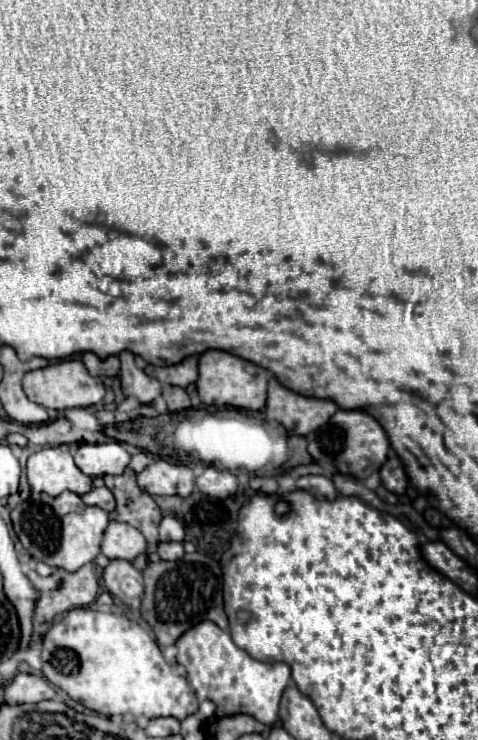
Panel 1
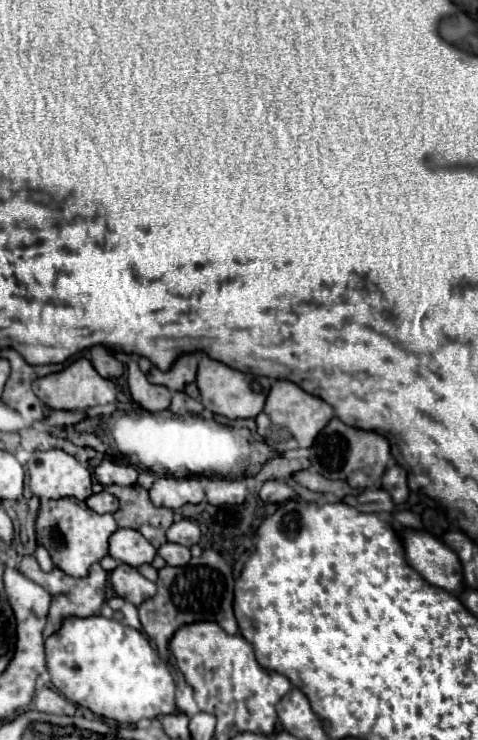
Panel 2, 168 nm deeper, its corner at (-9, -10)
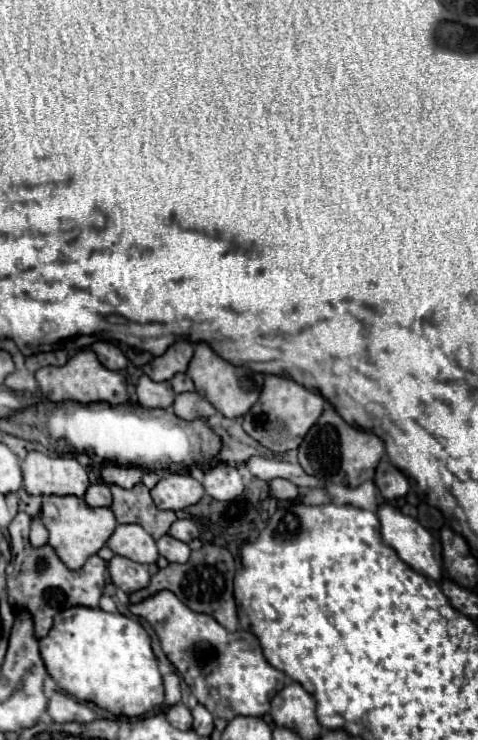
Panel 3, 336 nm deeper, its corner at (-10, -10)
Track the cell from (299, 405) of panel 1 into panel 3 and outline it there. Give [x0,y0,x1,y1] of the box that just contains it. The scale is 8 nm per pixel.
[243,376,325,454]

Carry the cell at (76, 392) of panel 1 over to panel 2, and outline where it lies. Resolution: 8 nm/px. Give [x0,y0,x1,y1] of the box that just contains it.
[34,358,116,410]

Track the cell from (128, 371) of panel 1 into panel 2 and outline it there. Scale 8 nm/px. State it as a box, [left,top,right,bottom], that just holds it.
[124,358,172,412]

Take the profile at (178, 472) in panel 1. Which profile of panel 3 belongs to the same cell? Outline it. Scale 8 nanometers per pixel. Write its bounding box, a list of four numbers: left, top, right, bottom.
[151,474,205,510]

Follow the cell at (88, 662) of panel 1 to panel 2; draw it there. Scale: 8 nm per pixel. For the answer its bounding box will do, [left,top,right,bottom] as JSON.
[46,615,182,724]

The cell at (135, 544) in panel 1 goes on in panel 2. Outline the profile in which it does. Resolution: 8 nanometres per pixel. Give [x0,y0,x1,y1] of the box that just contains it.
[110,528,156,566]

